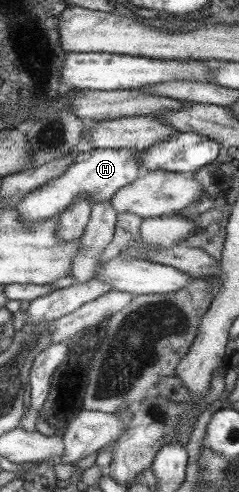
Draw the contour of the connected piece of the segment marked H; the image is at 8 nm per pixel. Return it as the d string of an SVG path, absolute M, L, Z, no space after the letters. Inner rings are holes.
M176 133L138 153L126 149L99 149L80 153L74 162L59 177L40 186L35 193L27 195L16 208L28 224L40 224L63 213L79 196L87 196L92 205L111 200L122 188L137 180L144 172L165 170L182 175L194 174L206 165L213 165L222 146L204 135Z

